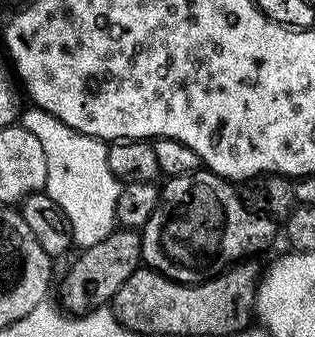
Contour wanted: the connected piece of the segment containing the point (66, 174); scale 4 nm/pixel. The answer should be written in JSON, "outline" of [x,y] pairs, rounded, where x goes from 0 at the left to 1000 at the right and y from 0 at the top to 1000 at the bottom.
{"outline":[[[114,312],[95,326],[73,323],[63,338],[63,371],[89,380],[140,439],[140,475],[159,493],[159,519],[146,525],[143,576],[165,582],[190,605],[216,665],[229,677],[235,730],[270,736],[317,724],[368,677],[368,593],[381,593],[390,543],[343,499],[343,433],[321,409],[260,398],[251,386],[216,380],[178,344]]]}

